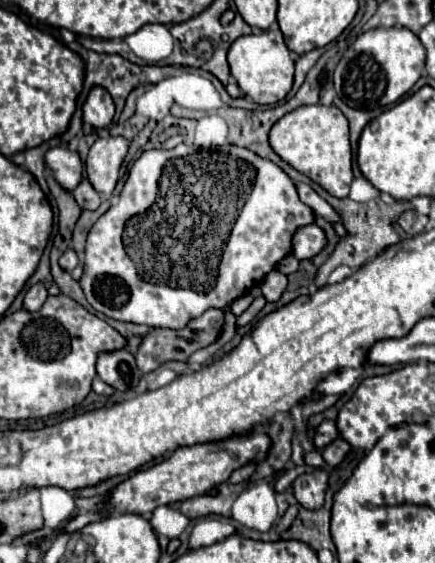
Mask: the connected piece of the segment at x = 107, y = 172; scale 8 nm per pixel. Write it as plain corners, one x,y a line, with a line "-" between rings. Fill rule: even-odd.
122,136
96,138
86,158
86,174
88,182
98,194
102,196
112,194
126,152
128,152
128,140

